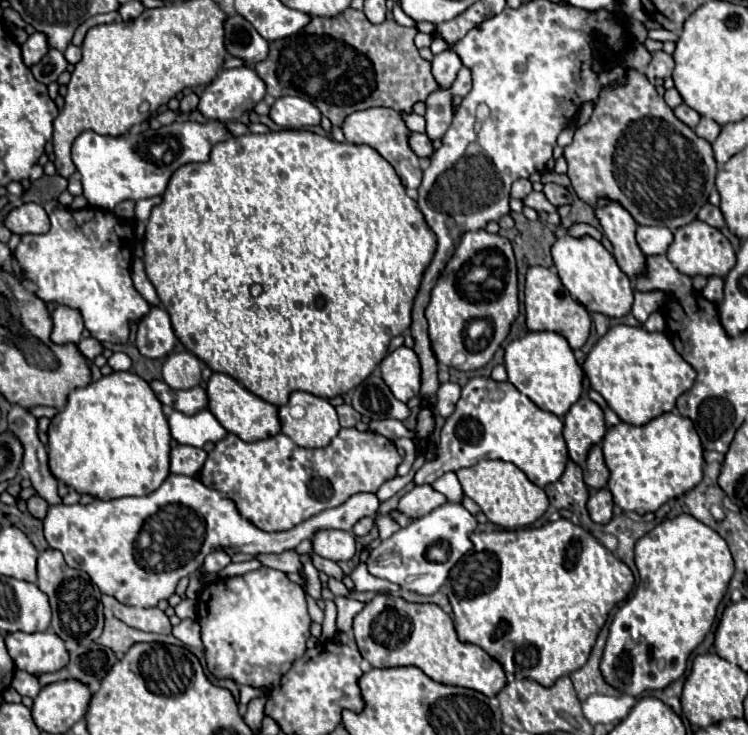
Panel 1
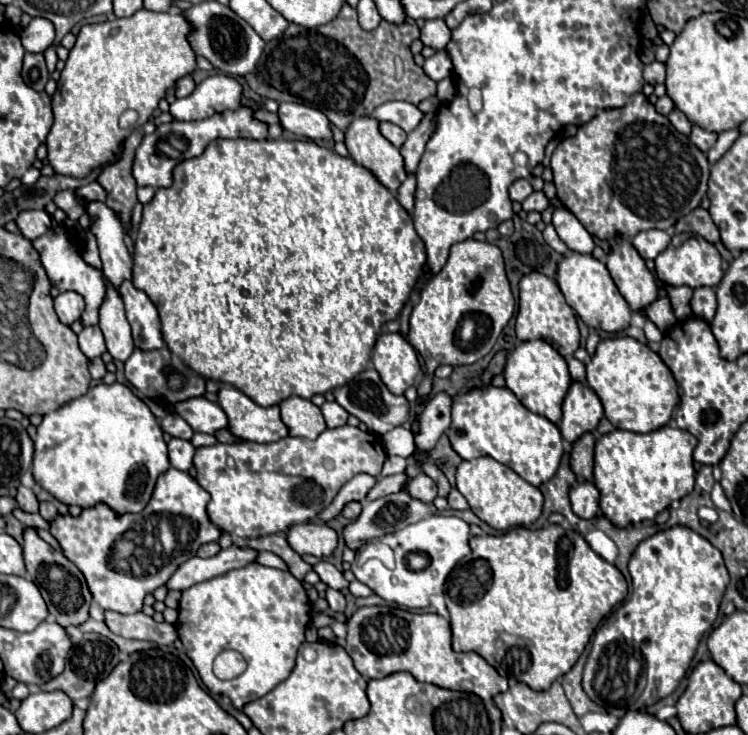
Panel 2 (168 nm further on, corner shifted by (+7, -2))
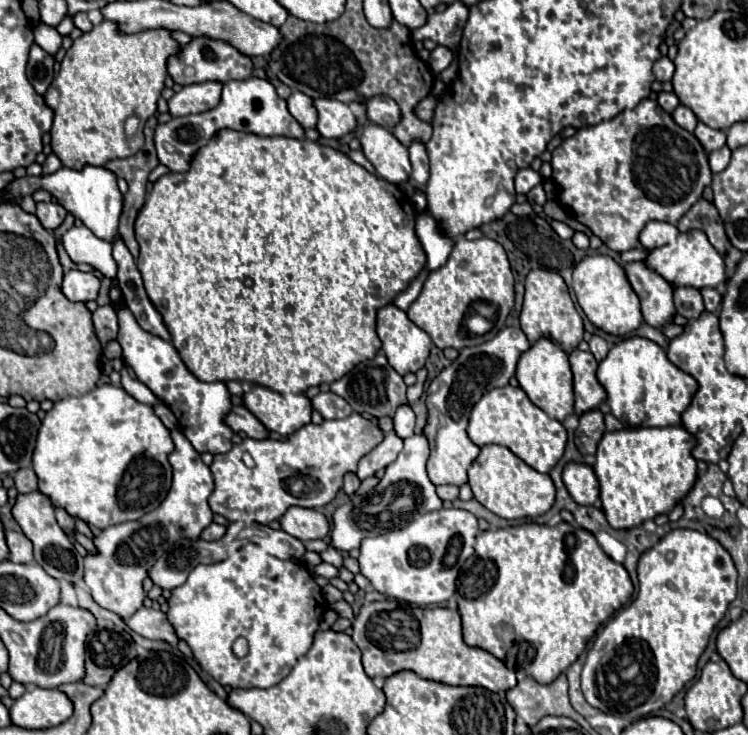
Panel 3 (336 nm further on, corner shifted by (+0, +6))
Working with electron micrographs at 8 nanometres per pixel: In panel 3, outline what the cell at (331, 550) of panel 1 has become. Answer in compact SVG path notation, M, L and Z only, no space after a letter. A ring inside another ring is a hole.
M291 506L281 518L281 528L307 542L307 540L317 540L317 538L325 538L329 534L329 522L327 518L311 508L301 508L301 506Z

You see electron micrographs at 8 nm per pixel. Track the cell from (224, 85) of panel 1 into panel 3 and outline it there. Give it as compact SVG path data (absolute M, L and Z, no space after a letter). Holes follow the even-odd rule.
M201 82L201 84L183 86L167 102L169 114L171 116L189 116L189 114L199 114L199 112L211 110L211 108L215 108L215 104L219 104L221 88L223 88L223 84L219 84L219 82Z

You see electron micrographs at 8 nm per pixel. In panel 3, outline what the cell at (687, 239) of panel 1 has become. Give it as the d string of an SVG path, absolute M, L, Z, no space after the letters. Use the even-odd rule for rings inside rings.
M699 230L679 234L675 244L667 244L651 250L645 256L645 266L657 272L659 276L663 276L673 286L691 286L701 290L701 288L717 288L725 282L725 262L721 254L715 252L705 232L699 232Z

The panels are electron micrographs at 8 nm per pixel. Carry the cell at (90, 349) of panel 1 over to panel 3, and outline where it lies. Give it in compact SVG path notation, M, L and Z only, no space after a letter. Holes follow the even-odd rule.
M99 306L99 308L93 312L93 324L95 324L97 338L99 338L99 342L101 342L103 346L105 346L109 340L115 340L115 338L117 338L119 324L117 324L117 314L115 314L113 306Z

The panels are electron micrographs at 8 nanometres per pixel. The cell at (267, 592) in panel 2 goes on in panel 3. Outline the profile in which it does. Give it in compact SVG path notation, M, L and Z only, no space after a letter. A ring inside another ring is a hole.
M245 544L215 564L199 564L191 570L185 584L171 590L167 604L167 620L175 628L179 640L189 644L197 662L209 676L213 676L221 686L231 688L265 688L265 682L277 684L287 676L297 660L295 644L313 642L313 636L319 630L319 618L327 610L321 588L315 584L311 572L301 560L279 560L257 544ZM239 636L249 642L249 654L245 658L237 658L231 650Z

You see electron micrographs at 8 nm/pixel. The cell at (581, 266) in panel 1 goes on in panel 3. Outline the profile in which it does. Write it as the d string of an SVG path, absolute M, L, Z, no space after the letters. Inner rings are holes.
M585 256L573 270L573 290L585 316L607 334L627 336L643 324L639 298L631 288L625 270L609 256Z

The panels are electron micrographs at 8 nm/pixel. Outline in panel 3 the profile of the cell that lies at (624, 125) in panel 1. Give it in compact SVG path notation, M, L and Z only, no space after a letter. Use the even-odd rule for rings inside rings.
M641 100L633 110L623 110L619 116L605 120L597 126L577 130L571 138L563 140L553 150L553 182L557 188L557 200L565 206L581 224L585 224L595 236L603 240L611 250L625 252L639 246L639 232L649 220L663 220L677 224L681 216L701 198L703 188L711 184L711 168L707 152L699 140L675 124L671 114L663 112L655 100Z

